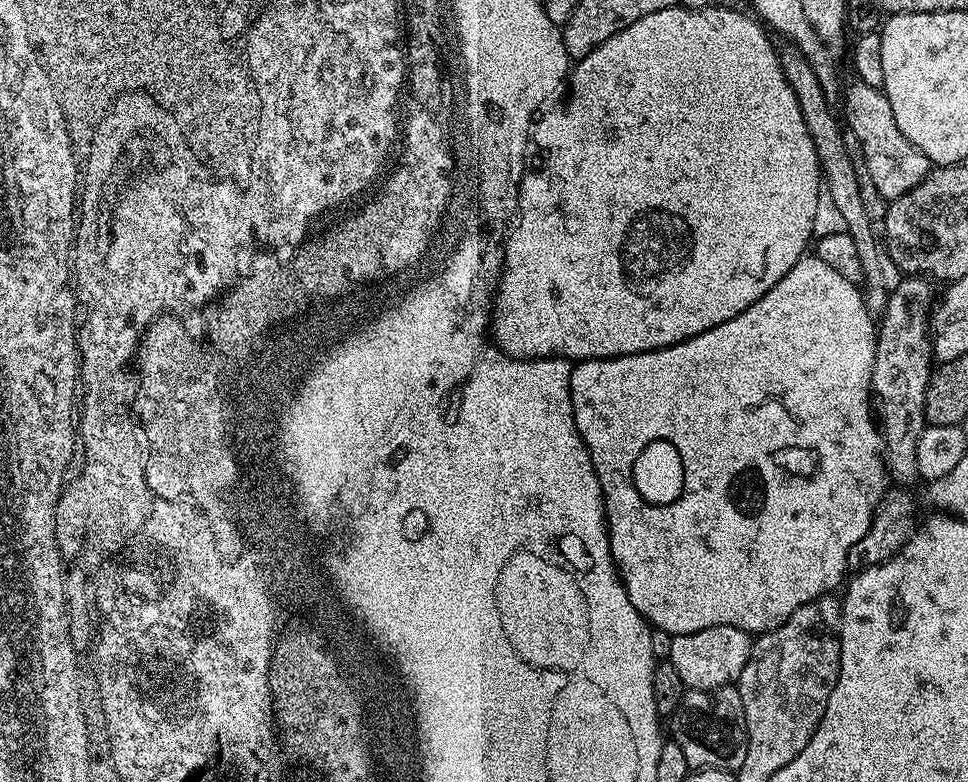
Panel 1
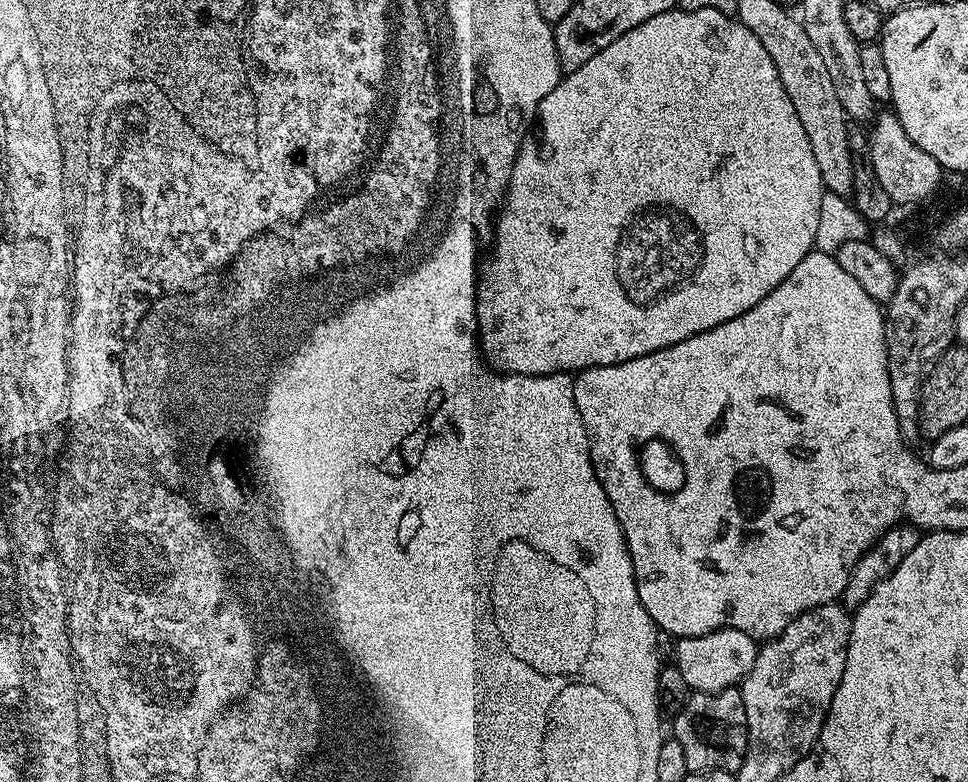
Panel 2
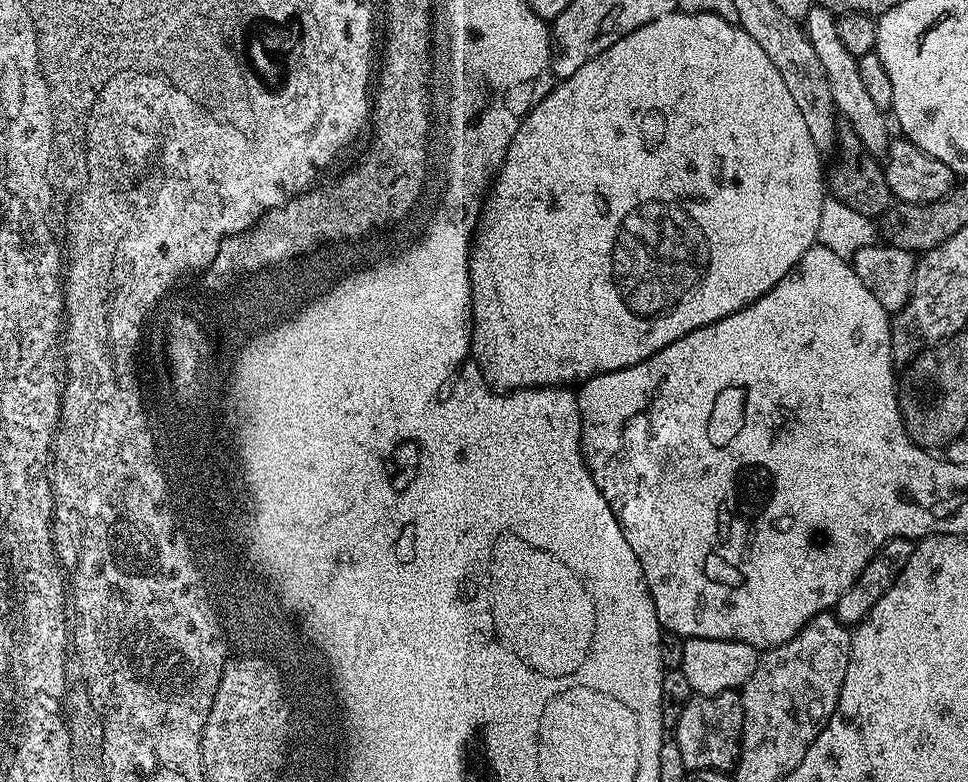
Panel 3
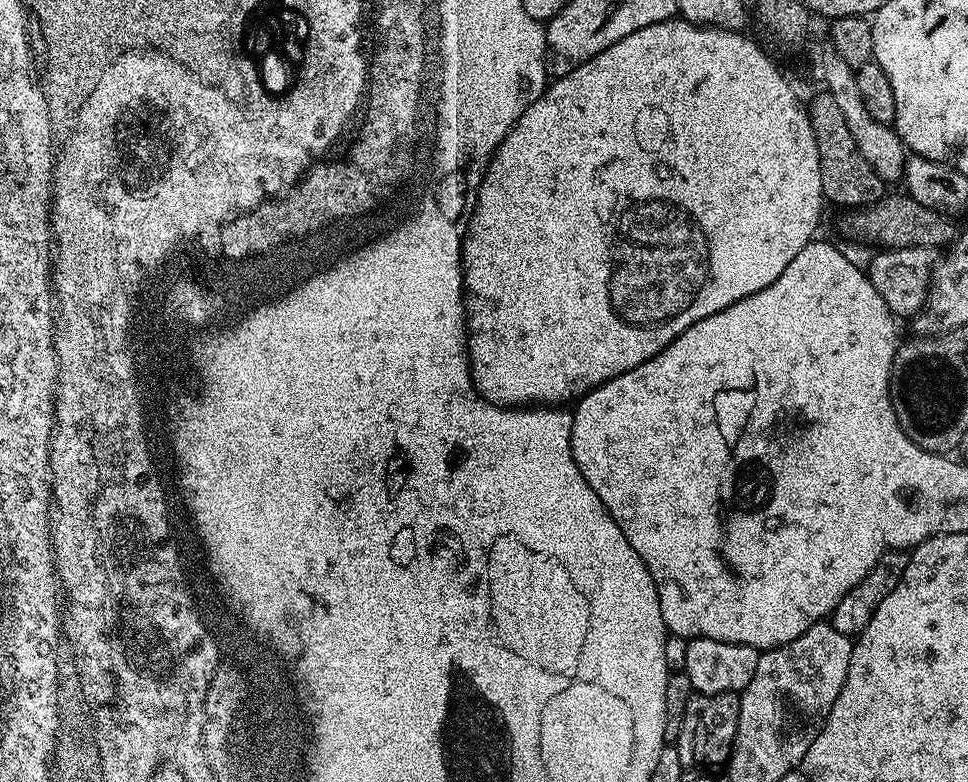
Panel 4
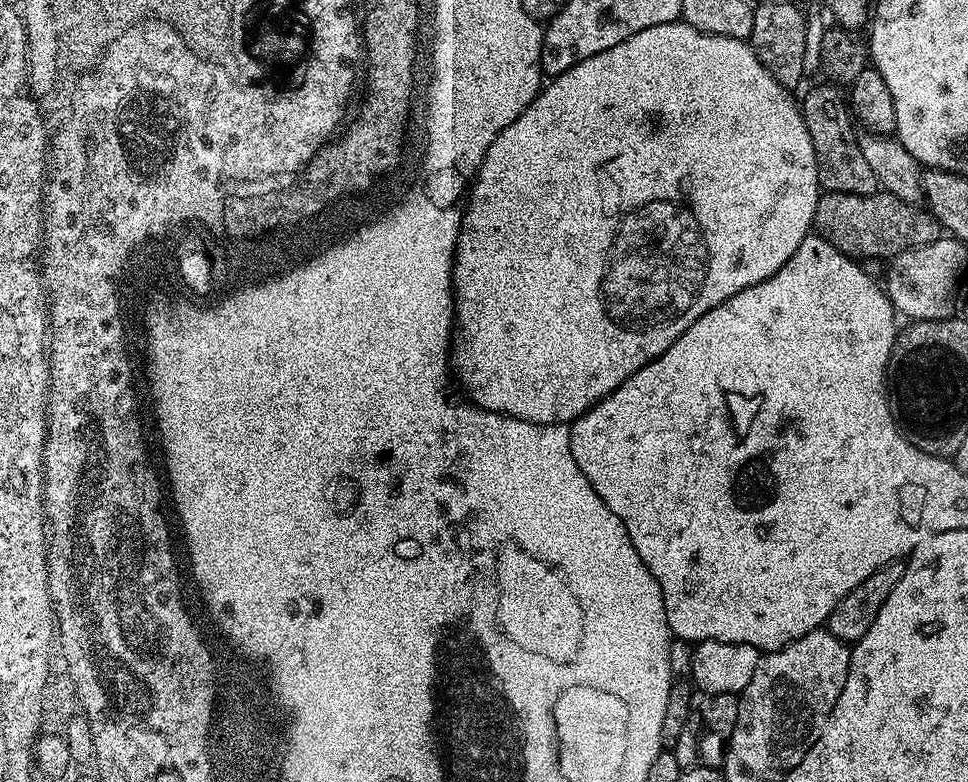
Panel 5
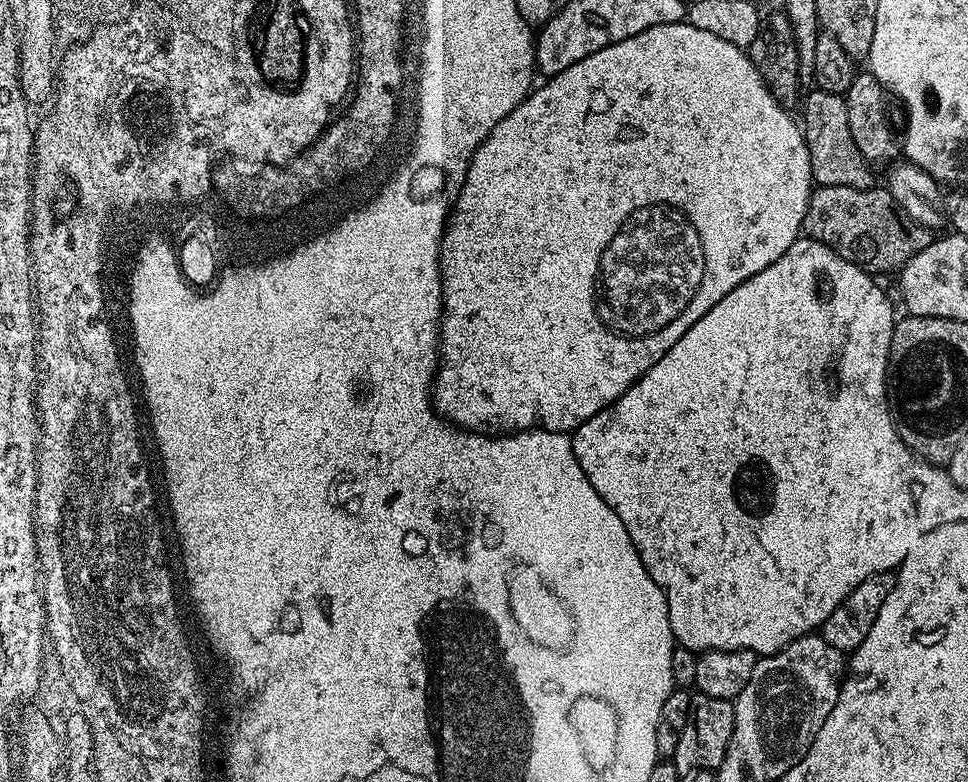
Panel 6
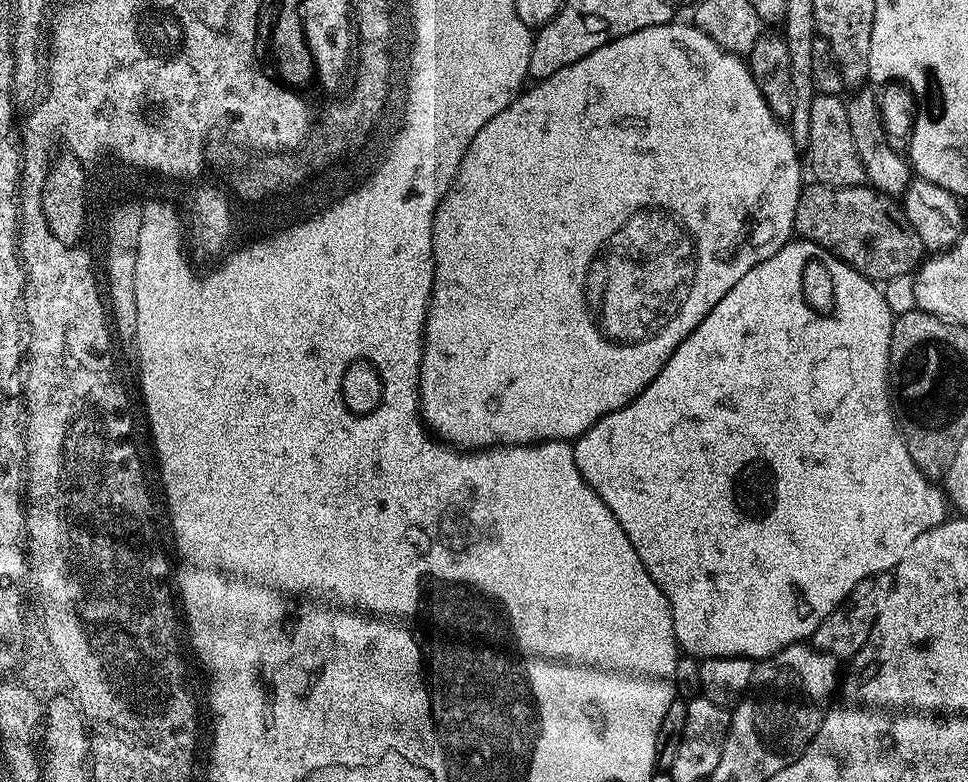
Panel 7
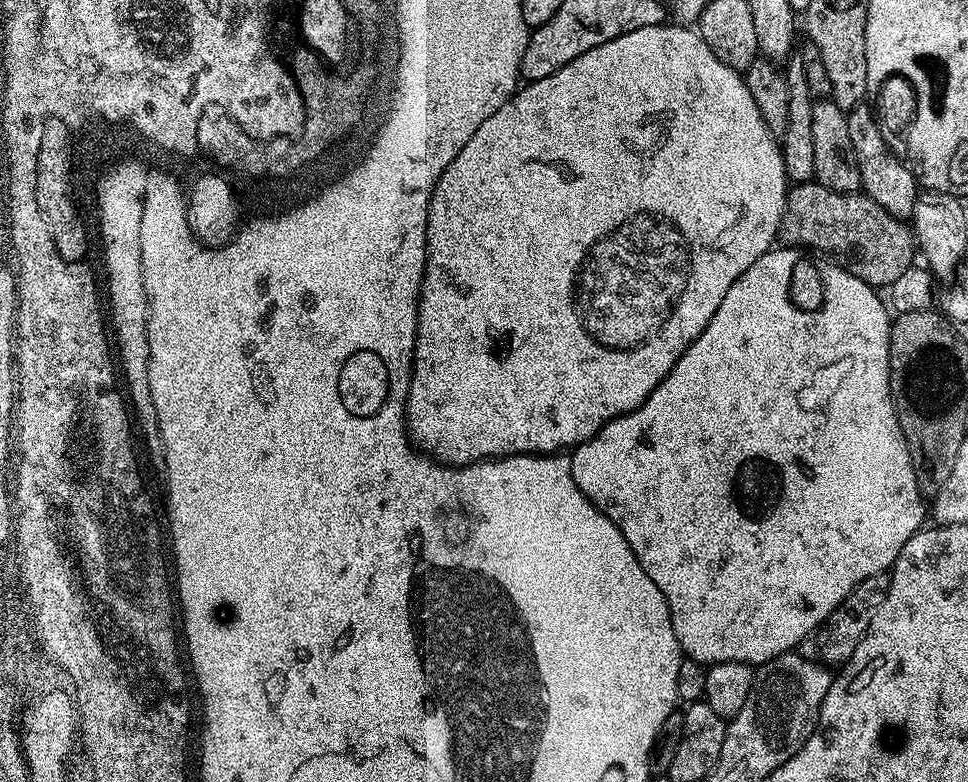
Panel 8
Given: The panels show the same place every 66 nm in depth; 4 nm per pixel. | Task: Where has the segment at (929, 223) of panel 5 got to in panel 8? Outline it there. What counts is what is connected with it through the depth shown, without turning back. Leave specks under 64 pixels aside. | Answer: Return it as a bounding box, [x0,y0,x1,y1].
[779,182,913,289]

